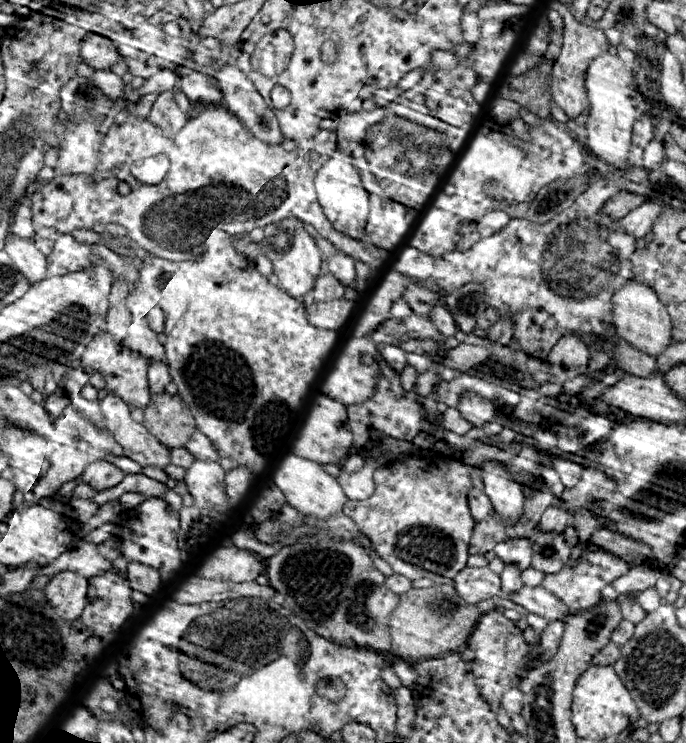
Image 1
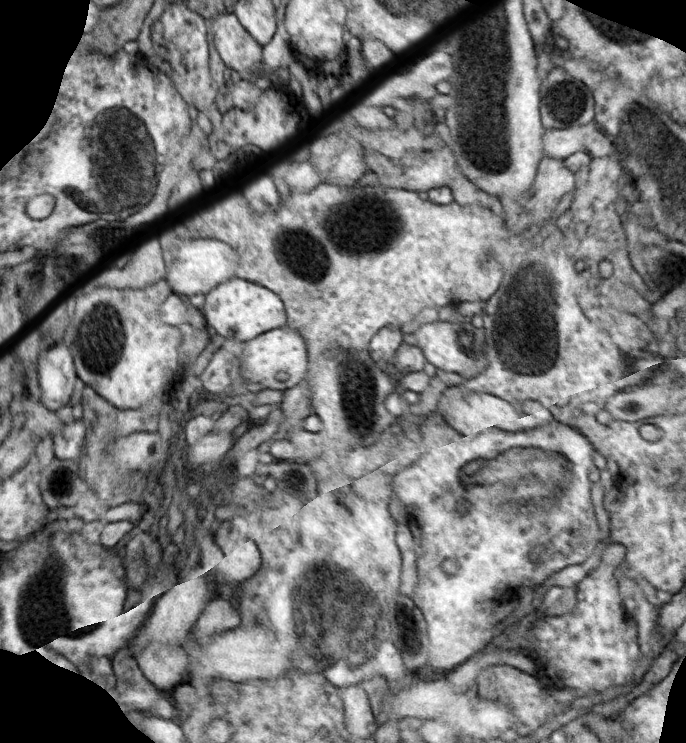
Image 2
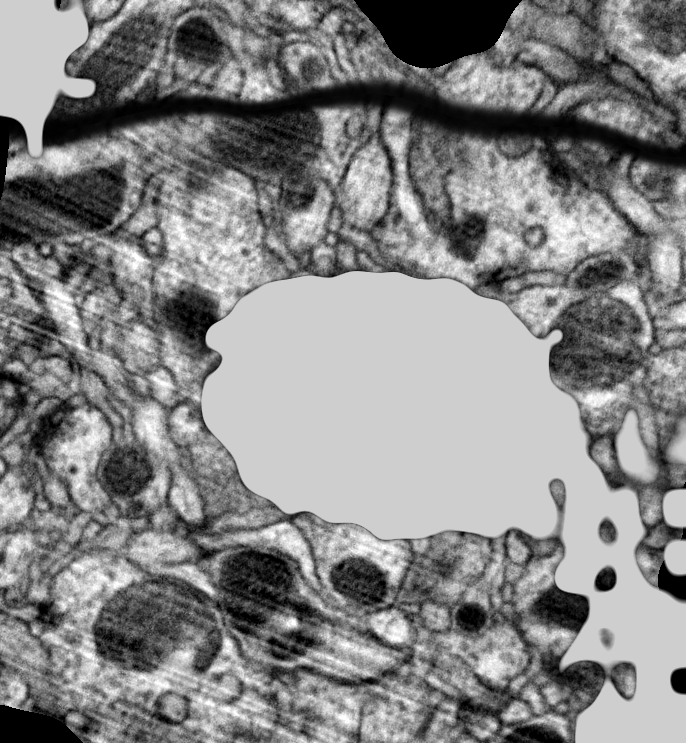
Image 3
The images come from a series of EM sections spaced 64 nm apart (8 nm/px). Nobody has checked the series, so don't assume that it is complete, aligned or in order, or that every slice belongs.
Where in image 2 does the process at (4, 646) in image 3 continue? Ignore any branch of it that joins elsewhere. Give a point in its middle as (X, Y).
(126, 21)

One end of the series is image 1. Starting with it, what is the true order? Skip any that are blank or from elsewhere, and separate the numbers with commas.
1, 2, 3

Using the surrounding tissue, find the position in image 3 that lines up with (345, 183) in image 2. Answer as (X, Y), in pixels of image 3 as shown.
(154, 338)

